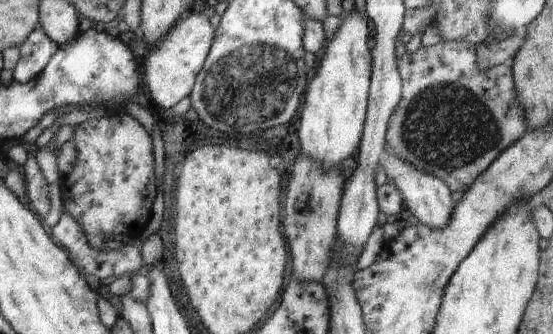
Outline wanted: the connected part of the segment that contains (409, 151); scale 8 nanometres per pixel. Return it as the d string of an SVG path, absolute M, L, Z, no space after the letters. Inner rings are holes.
M442 40L430 47L421 46L415 54L409 54L406 50L401 58L396 59L396 65L402 80L402 97L397 108L393 111L388 124L385 150L393 151L398 157L410 162L410 165L413 165L415 168L440 178L450 188L452 193L457 191L463 194L499 154L528 131L526 112L522 109L516 97L512 69L505 65L497 65L488 68L486 71L478 71L476 69L476 49L472 44L465 41Z

